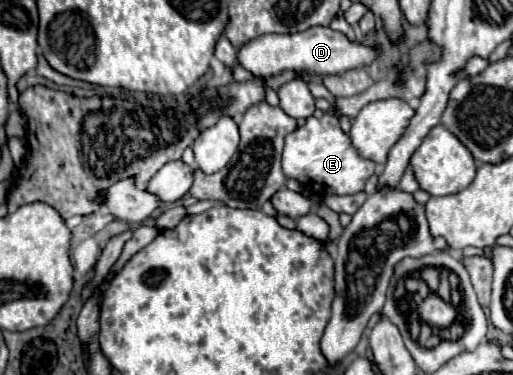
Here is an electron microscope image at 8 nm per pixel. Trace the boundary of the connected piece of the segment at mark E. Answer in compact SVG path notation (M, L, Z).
M324 113L322 117L308 117L302 127L286 135L282 171L286 179L296 179L318 195L352 195L362 191L368 177L374 175L374 163L360 157L348 133L340 129L338 119Z

